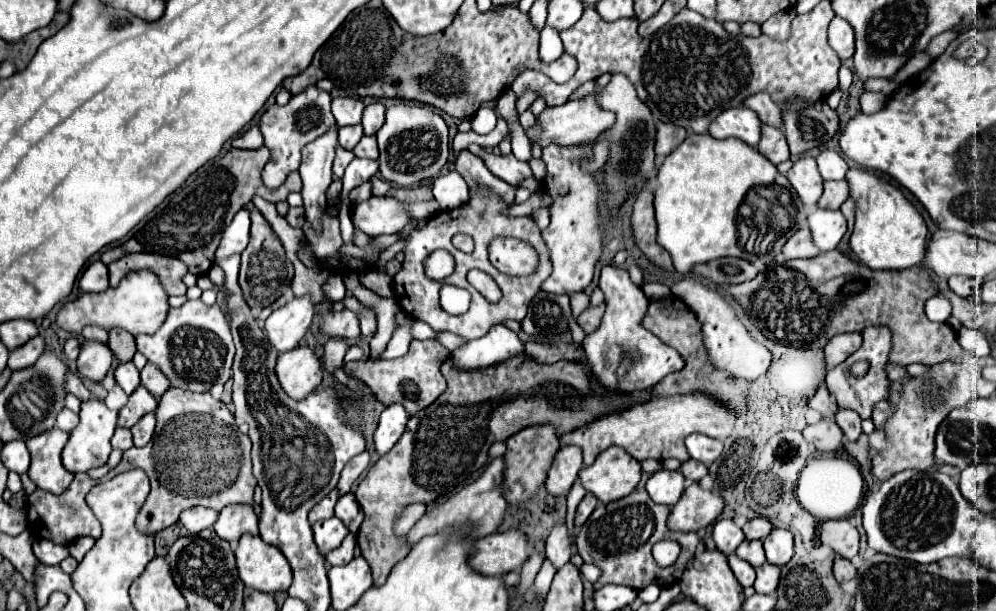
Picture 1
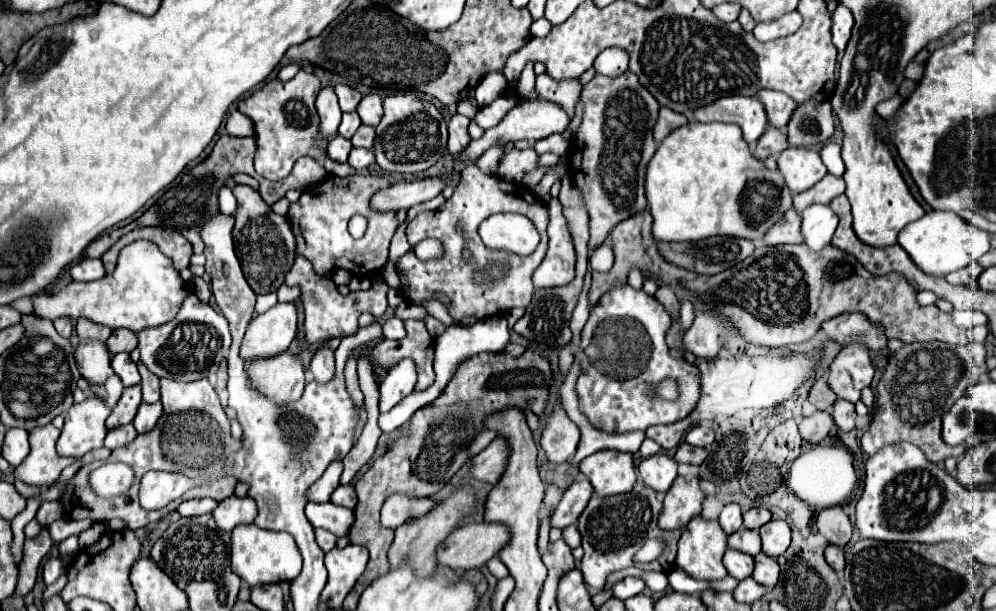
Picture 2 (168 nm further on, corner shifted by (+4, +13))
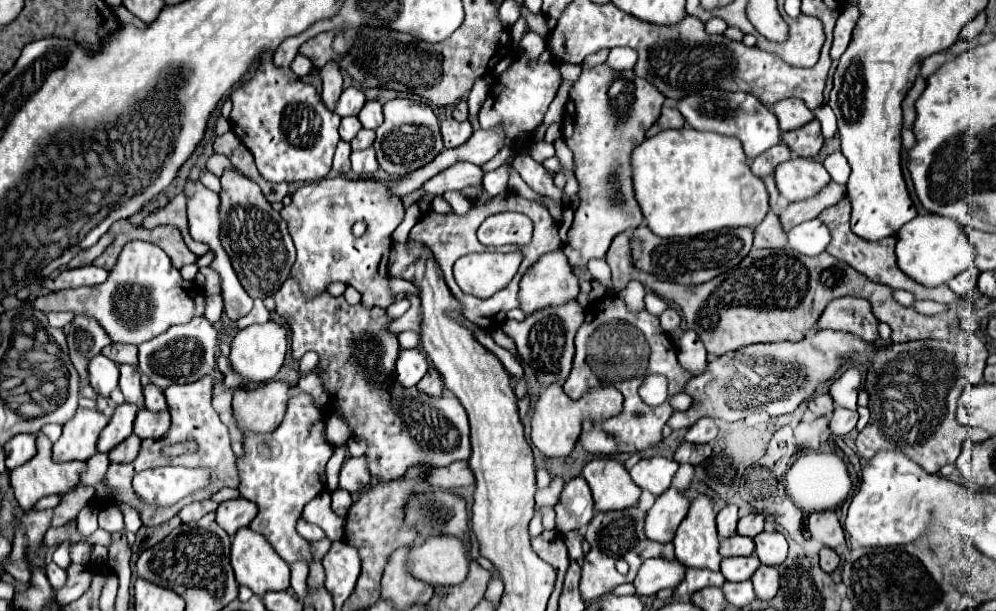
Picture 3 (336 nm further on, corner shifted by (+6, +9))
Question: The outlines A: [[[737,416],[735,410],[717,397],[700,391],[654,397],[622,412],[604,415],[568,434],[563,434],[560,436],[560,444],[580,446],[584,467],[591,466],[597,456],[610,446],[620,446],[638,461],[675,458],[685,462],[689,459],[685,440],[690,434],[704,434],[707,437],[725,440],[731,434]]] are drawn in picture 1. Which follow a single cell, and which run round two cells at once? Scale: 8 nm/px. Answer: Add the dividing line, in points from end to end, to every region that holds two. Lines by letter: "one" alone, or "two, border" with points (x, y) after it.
A: one

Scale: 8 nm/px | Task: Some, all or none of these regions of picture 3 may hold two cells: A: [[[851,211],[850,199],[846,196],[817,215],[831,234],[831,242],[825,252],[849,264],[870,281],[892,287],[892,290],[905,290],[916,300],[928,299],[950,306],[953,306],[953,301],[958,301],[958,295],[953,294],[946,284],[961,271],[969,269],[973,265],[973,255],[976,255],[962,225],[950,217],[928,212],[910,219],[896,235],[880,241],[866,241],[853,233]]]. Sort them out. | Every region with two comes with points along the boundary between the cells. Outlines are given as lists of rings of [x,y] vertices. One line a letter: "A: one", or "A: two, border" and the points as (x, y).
A: two, border (896, 235), (896, 264), (911, 278), (925, 286), (936, 287), (945, 284)

